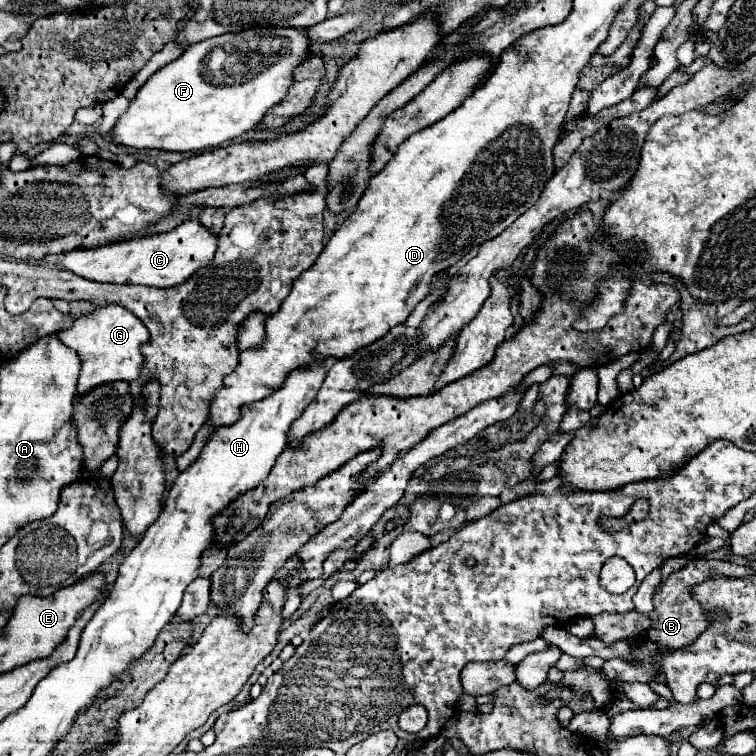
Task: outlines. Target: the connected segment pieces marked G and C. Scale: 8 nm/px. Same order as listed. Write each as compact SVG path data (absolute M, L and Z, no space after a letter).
M103 305L93 313L81 315L75 319L71 329L59 331L59 337L67 347L75 349L81 355L83 367L77 385L79 395L107 381L133 381L137 375L141 375L141 367L145 367L141 347L149 343L149 329L141 323L141 319L137 319L129 309L121 305Z
M187 219L175 231L167 231L161 235L145 235L135 237L119 243L109 243L105 247L95 249L75 249L61 255L45 255L45 263L53 267L63 267L79 277L105 281L105 283L135 283L135 285L149 285L149 287L175 287L185 283L195 271L207 267L213 261L217 251L219 235L205 229L199 219Z

